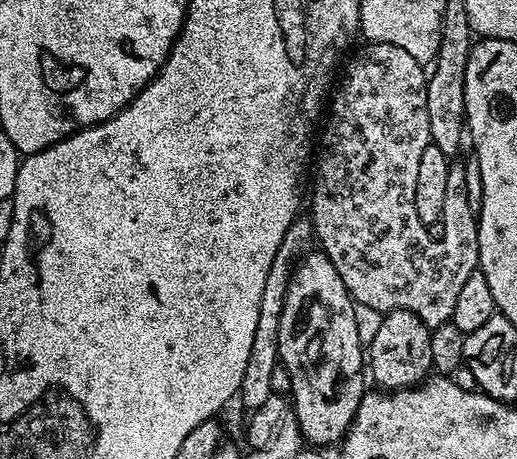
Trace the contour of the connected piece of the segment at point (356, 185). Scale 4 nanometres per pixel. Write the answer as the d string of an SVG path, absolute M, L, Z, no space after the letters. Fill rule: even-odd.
M368 42L363 46L367 47L361 48L352 57L351 64L348 65L347 72L343 75L343 84L340 85L339 92L337 92L337 87L333 98L330 100L329 108L331 107L332 113L327 119L327 124L325 124L326 119L322 124L321 138L317 143L317 162L313 167L315 188L309 191L309 199L311 195L309 218L311 224L315 227L315 239L323 254L329 257L329 261L333 261L333 269L337 269L337 273L341 273L341 281L345 285L345 289L360 308L368 307L371 311L379 311L378 313L388 311L417 313L417 317L421 317L421 321L428 325L449 323L451 322L453 307L457 305L457 297L460 296L461 289L465 286L468 272L466 270L458 271L455 267L442 267L439 264L440 248L437 246L436 240L435 243L431 240L431 235L427 232L430 231L428 224L423 223L421 217L417 217L417 205L415 204L417 169L421 162L421 153L425 153L427 146L432 143L429 133L429 105L427 104L428 72L425 70L424 64L413 61L413 57L409 57L409 53L405 53L405 49L397 49L397 45Z

